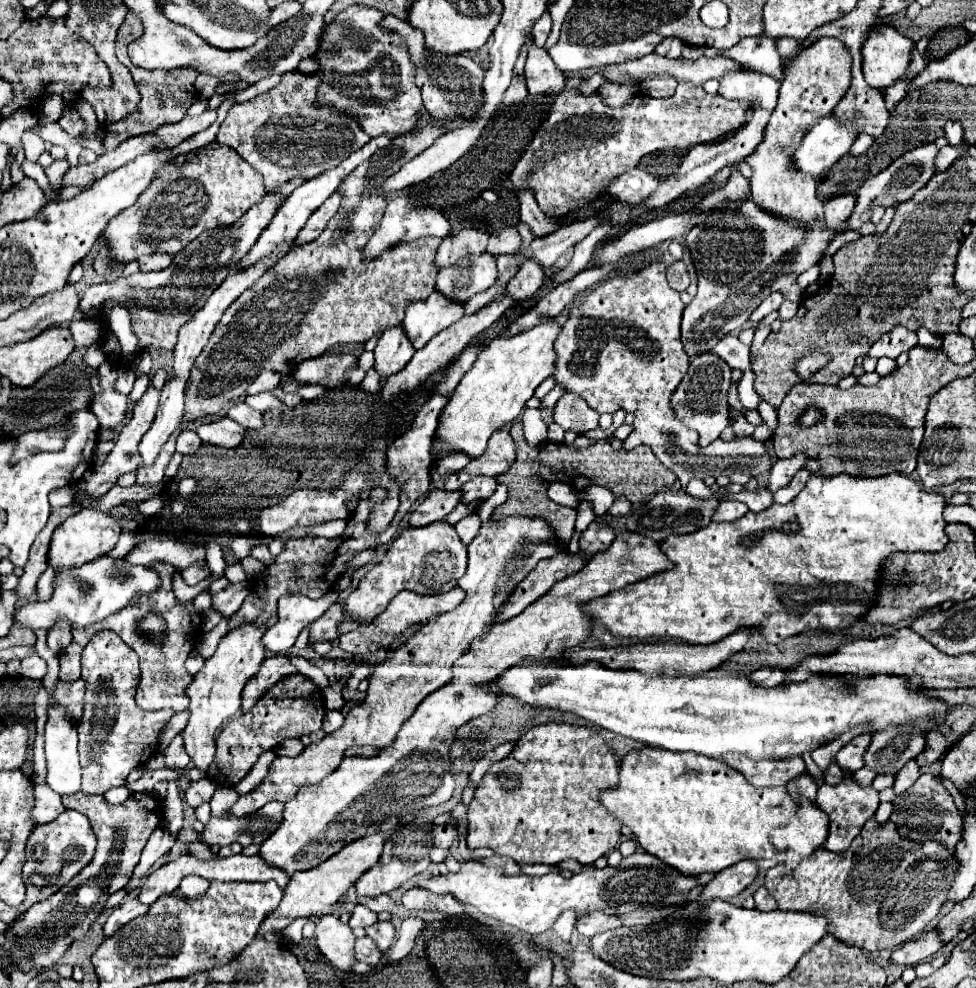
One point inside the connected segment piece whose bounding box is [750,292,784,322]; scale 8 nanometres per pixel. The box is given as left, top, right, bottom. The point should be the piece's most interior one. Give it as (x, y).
(772, 303)

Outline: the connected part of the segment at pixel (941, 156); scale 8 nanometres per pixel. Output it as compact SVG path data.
M944 146L938 150L938 156L936 156L936 174L938 172L944 172L946 168L952 166L952 162L960 156L960 148L952 148L952 146Z

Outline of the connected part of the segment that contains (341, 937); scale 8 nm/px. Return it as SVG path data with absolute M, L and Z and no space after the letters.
M324 916L316 924L316 944L326 960L342 972L350 972L354 958L354 934L352 928L340 924L336 916Z

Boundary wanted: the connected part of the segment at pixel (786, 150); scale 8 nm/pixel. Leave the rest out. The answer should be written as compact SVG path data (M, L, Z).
M820 38L816 44L808 46L784 72L778 106L766 126L764 140L756 146L756 150L744 158L746 164L752 166L752 200L782 218L796 220L804 226L812 226L814 220L824 220L822 202L816 198L816 184L812 176L804 176L804 172L796 172L792 168L792 156L800 146L804 132L820 118L830 116L834 106L842 100L850 86L850 54L844 44L836 38Z

